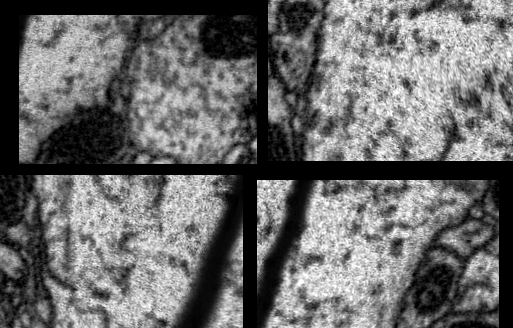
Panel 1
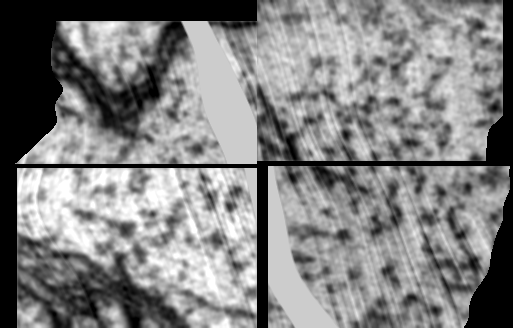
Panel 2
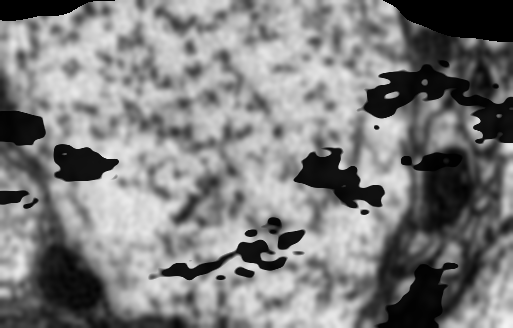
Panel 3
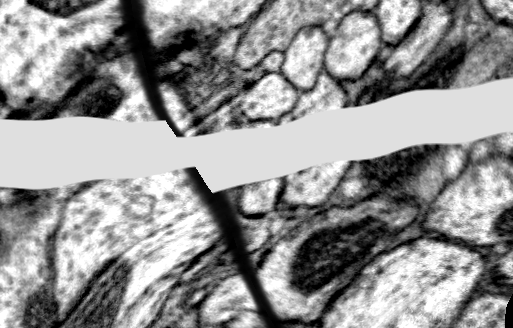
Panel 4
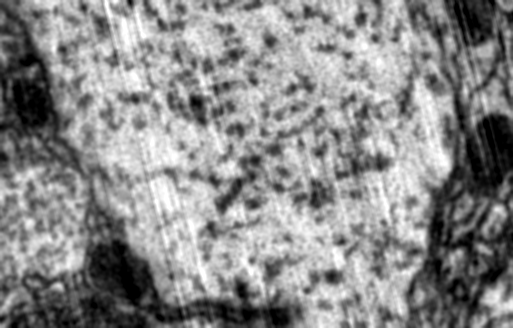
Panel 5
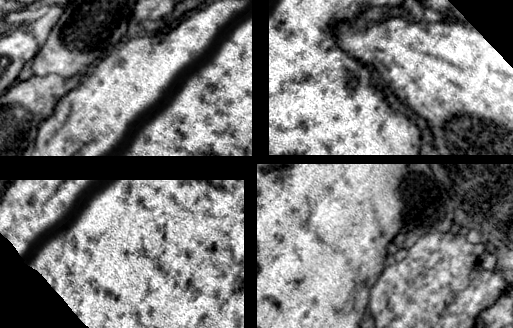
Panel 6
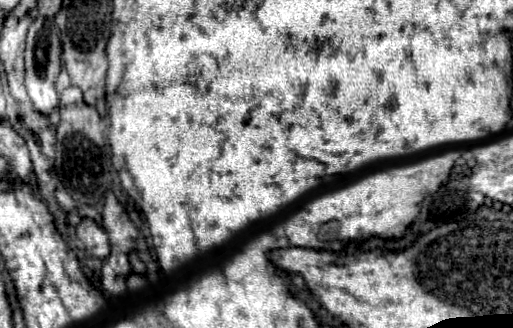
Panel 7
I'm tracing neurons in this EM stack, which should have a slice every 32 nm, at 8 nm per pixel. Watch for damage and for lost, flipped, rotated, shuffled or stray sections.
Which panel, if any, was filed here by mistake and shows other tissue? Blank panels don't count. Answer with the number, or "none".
4

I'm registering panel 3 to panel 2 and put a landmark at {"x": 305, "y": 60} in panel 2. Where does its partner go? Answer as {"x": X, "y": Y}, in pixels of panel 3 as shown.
{"x": 122, "y": 195}

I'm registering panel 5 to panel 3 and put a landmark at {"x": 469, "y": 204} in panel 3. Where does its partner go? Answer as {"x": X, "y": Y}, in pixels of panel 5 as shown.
{"x": 512, "y": 169}

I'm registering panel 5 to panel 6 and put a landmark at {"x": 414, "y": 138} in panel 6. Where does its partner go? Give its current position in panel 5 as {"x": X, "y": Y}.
{"x": 166, "y": 297}

